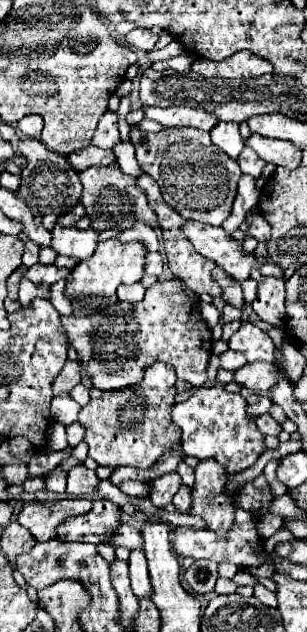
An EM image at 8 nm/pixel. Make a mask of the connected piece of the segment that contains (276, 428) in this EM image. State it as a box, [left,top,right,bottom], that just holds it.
[256,413,282,437]

